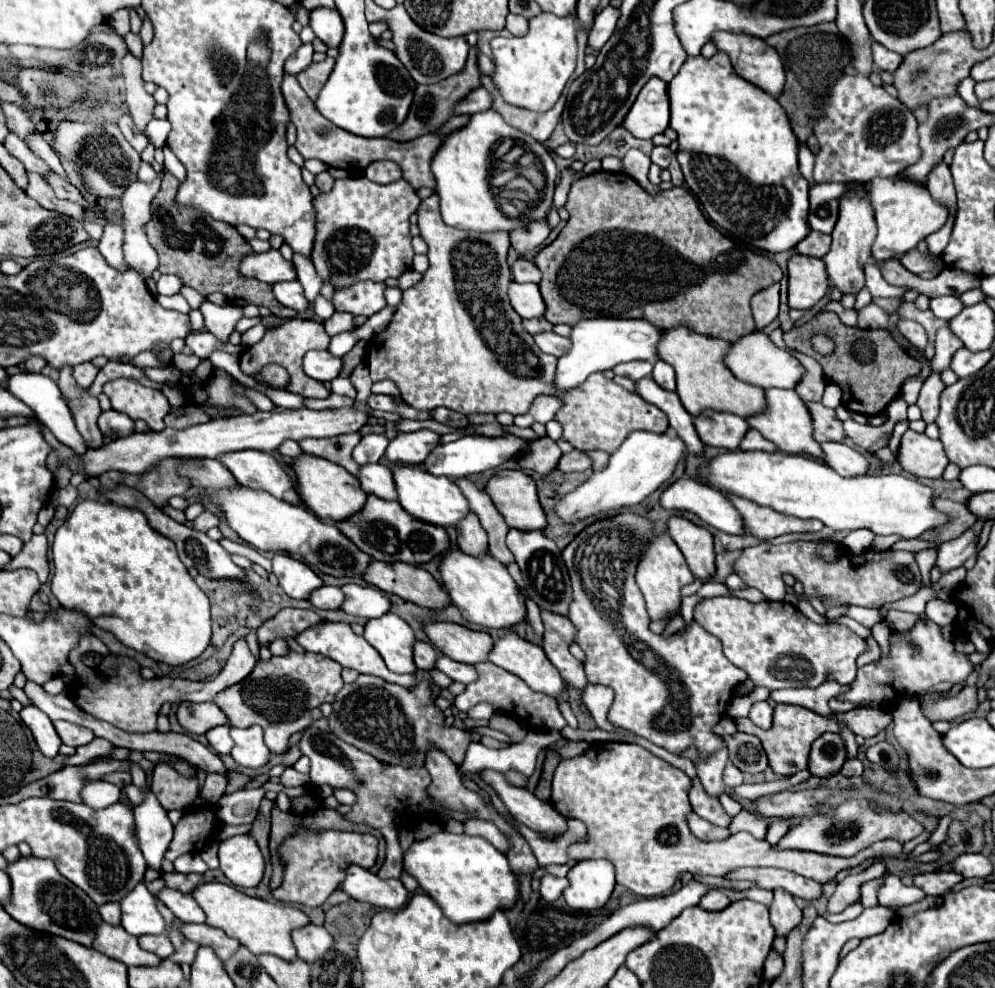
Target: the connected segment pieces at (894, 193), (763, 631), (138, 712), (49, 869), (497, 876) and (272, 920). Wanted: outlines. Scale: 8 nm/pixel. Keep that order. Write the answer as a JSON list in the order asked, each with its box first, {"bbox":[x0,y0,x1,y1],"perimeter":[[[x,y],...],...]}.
[{"bbox":[870,177,948,261],"perimeter":[[[904,177],[872,179],[870,201],[878,223],[878,237],[872,245],[872,257],[878,261],[904,255],[906,251],[916,247],[920,239],[938,231],[948,219],[946,207],[942,207],[942,203],[934,203],[930,191],[926,191],[926,185],[914,183]]]},{"bbox":[694,597,866,687],"perimeter":[[[716,597],[702,599],[694,607],[694,621],[724,645],[724,655],[748,673],[758,687],[818,687],[832,673],[840,685],[856,677],[856,657],[866,651],[866,643],[840,623],[818,625],[784,601],[750,603],[746,599]]]},{"bbox":[70,639,256,733],"perimeter":[[[238,639],[234,643],[232,655],[228,659],[228,663],[224,665],[224,669],[212,679],[212,681],[188,681],[188,679],[172,679],[172,677],[156,677],[156,679],[148,679],[144,681],[140,677],[140,665],[128,657],[120,657],[120,665],[118,671],[112,677],[96,677],[92,681],[70,685],[70,697],[72,701],[86,713],[90,713],[96,719],[102,719],[122,731],[128,733],[148,733],[148,731],[156,731],[156,715],[160,711],[160,707],[166,701],[214,701],[214,695],[234,683],[240,683],[256,665],[256,657],[252,655],[252,651],[248,649],[246,639]]]},{"bbox":[4,857,102,947],"perimeter":[[[20,857],[16,863],[8,865],[8,877],[12,881],[12,901],[4,905],[4,909],[22,925],[44,931],[50,935],[58,935],[80,943],[84,947],[92,947],[94,931],[102,917],[98,915],[98,905],[74,883],[66,881],[52,859],[36,859],[36,857]]]},{"bbox":[404,831,518,923],"perimeter":[[[440,831],[426,839],[414,841],[408,851],[404,851],[404,871],[414,877],[422,891],[426,891],[442,909],[442,913],[452,919],[454,923],[470,923],[488,919],[496,909],[512,907],[518,895],[518,879],[510,871],[506,855],[500,853],[494,845],[490,845],[482,837],[468,837],[468,835],[454,835],[448,831]]]},{"bbox":[192,883,310,961],"perimeter":[[[204,883],[202,887],[196,887],[192,891],[192,897],[206,913],[208,925],[220,927],[226,935],[230,935],[232,939],[238,939],[244,947],[250,949],[250,953],[254,955],[270,953],[286,961],[296,959],[292,931],[296,927],[306,927],[310,923],[310,917],[304,911],[284,905],[284,903],[268,903],[268,901],[250,897],[234,889],[232,885],[224,885],[224,883]]]}]

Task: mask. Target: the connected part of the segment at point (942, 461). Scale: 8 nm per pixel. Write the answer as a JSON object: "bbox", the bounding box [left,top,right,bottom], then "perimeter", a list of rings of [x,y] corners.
{"bbox":[896,429,948,479],"perimeter":[[[908,429],[902,435],[896,461],[902,465],[906,473],[912,473],[916,477],[930,477],[930,479],[942,477],[948,465],[948,457],[944,453],[942,441],[930,439],[912,429]]]}

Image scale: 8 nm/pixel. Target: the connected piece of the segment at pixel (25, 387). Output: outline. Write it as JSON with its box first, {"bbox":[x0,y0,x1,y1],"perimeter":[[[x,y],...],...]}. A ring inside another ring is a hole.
{"bbox":[6,373,86,455],"perimeter":[[[18,373],[18,375],[8,377],[6,389],[8,389],[16,399],[20,399],[22,403],[26,403],[26,405],[34,411],[34,415],[56,435],[56,439],[58,439],[60,443],[72,447],[76,455],[82,455],[82,453],[86,451],[84,439],[82,439],[82,435],[78,435],[78,429],[74,427],[74,419],[72,419],[72,415],[70,415],[70,411],[68,411],[68,405],[64,403],[58,385],[56,385],[52,379],[48,379],[48,377],[42,375],[42,373]]]}

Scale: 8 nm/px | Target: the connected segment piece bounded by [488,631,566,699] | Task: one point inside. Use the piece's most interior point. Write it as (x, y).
(513, 653)

